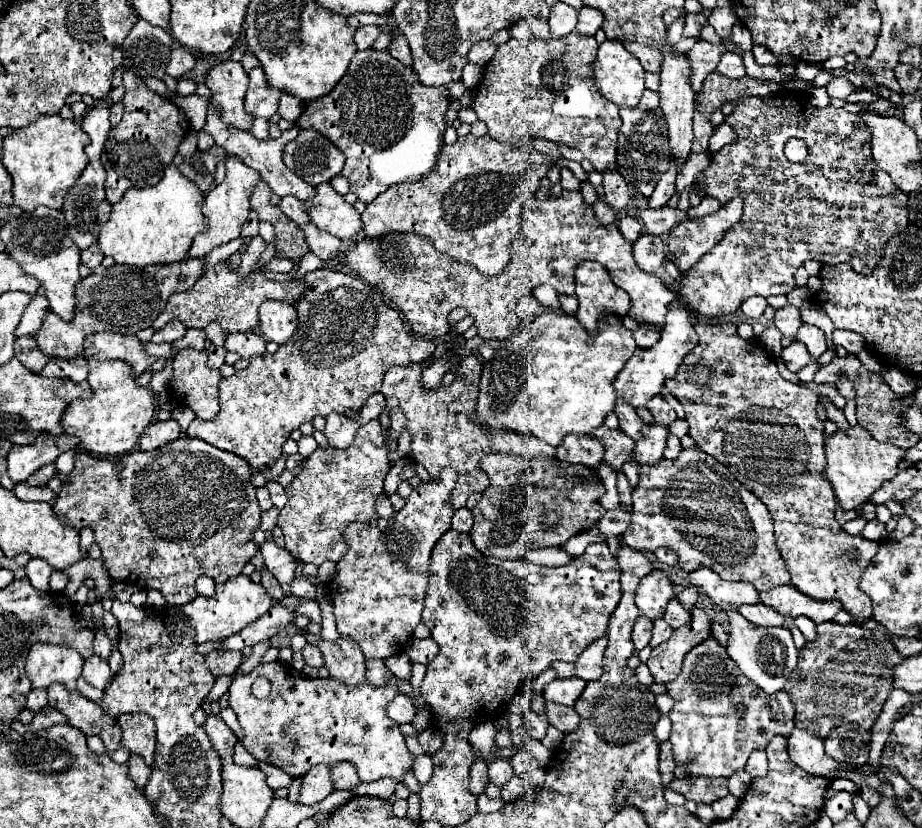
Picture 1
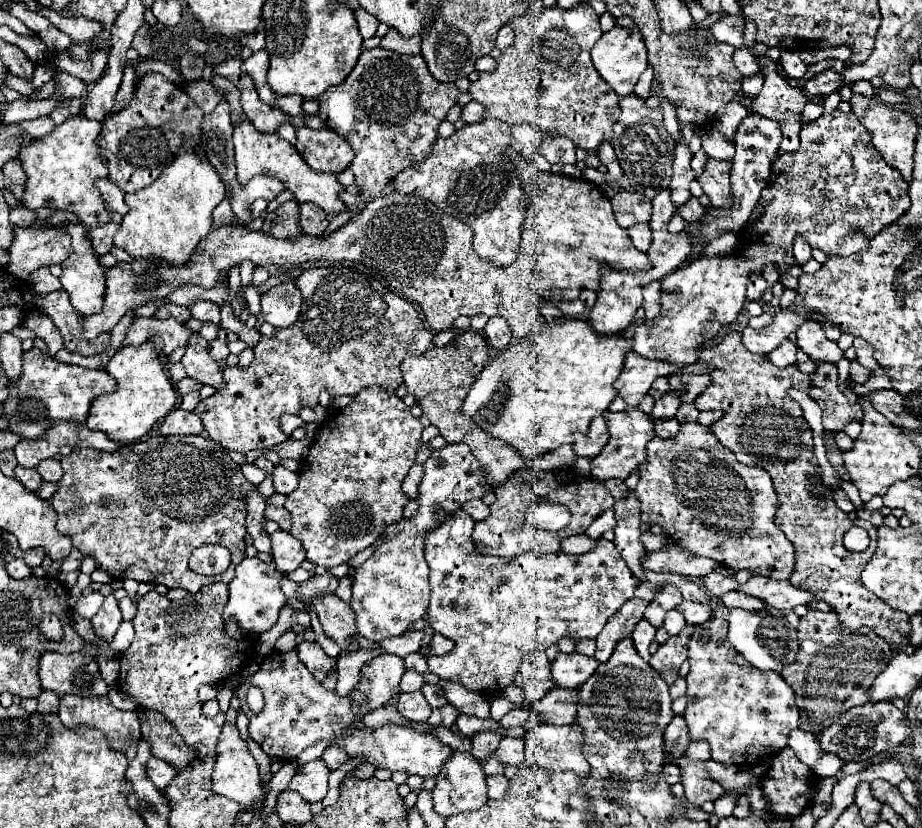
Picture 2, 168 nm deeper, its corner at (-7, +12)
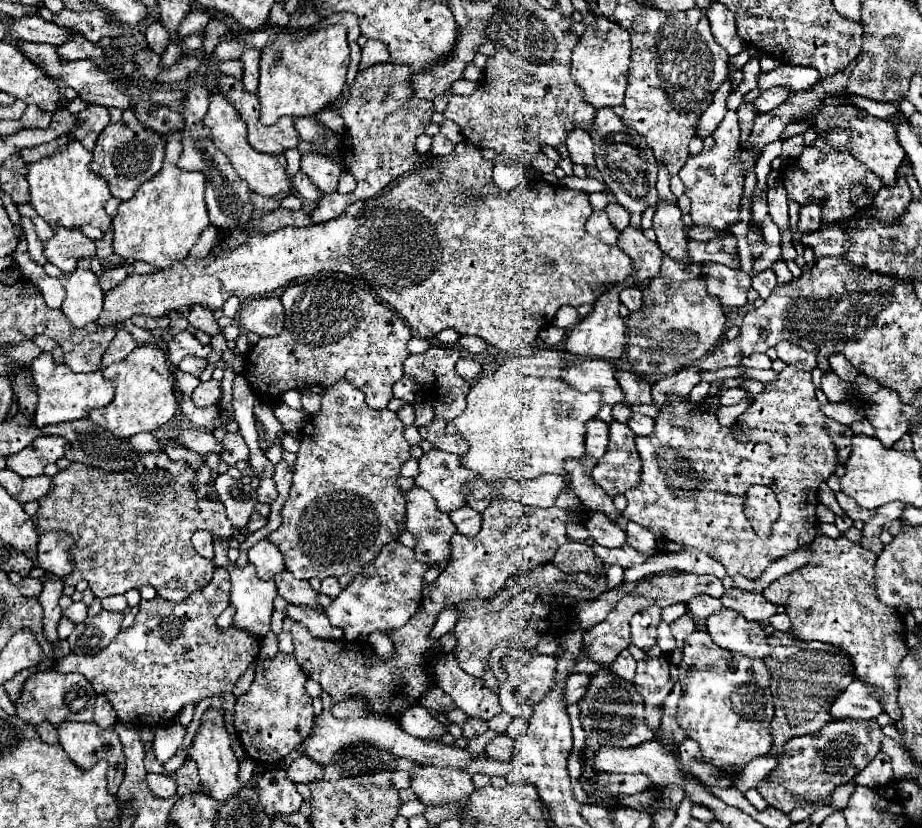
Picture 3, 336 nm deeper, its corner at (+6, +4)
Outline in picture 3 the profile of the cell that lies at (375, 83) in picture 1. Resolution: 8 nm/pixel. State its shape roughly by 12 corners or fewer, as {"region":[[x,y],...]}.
{"region":[[371,65],[341,107],[353,193],[319,199],[313,223],[379,195],[419,157],[433,101],[409,65]]}

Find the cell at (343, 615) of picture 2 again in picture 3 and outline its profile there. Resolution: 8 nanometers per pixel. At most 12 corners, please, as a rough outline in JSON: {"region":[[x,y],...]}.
{"region":[[285,569],[275,575],[279,595],[291,605],[323,611],[319,593]]}

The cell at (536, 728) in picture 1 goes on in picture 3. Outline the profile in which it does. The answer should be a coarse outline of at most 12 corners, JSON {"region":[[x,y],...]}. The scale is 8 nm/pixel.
{"region":[[569,675],[563,685],[567,705],[585,693],[589,675]]}

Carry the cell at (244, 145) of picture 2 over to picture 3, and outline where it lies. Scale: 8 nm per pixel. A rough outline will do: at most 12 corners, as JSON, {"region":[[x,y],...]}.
{"region":[[217,93],[213,141],[253,193],[295,195],[283,155],[255,151],[237,109]]}

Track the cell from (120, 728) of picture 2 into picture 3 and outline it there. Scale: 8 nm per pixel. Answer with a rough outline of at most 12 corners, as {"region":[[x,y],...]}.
{"region":[[65,721],[59,745],[83,769],[105,759],[117,793],[125,753],[115,727]]}

